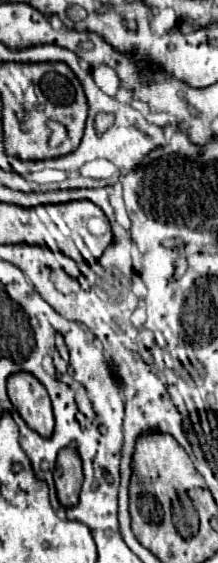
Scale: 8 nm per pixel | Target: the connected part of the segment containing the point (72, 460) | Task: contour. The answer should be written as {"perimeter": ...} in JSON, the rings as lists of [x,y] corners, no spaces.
{"perimeter":[[[64,447],[58,451],[54,483],[56,483],[58,499],[64,507],[72,507],[78,503],[78,493],[82,487],[82,461],[76,449]]]}

